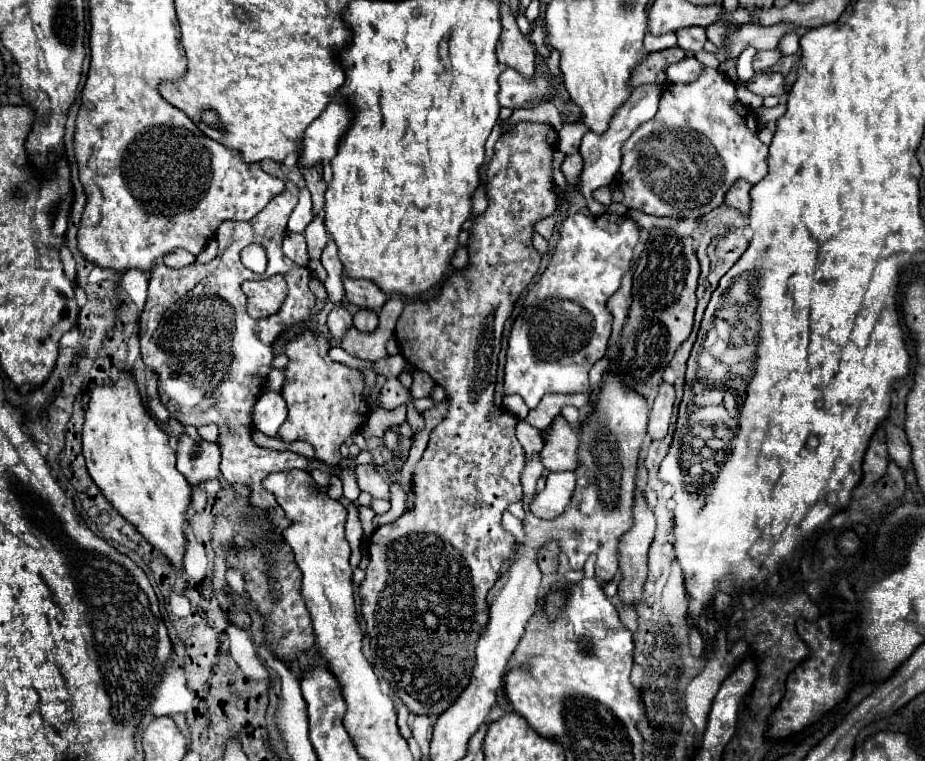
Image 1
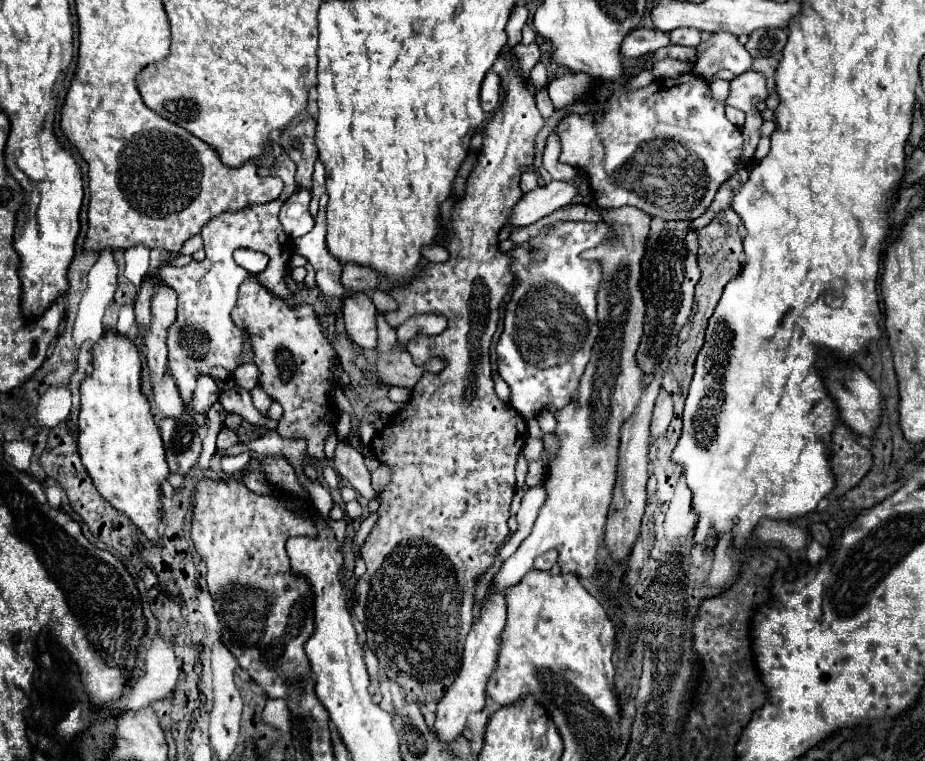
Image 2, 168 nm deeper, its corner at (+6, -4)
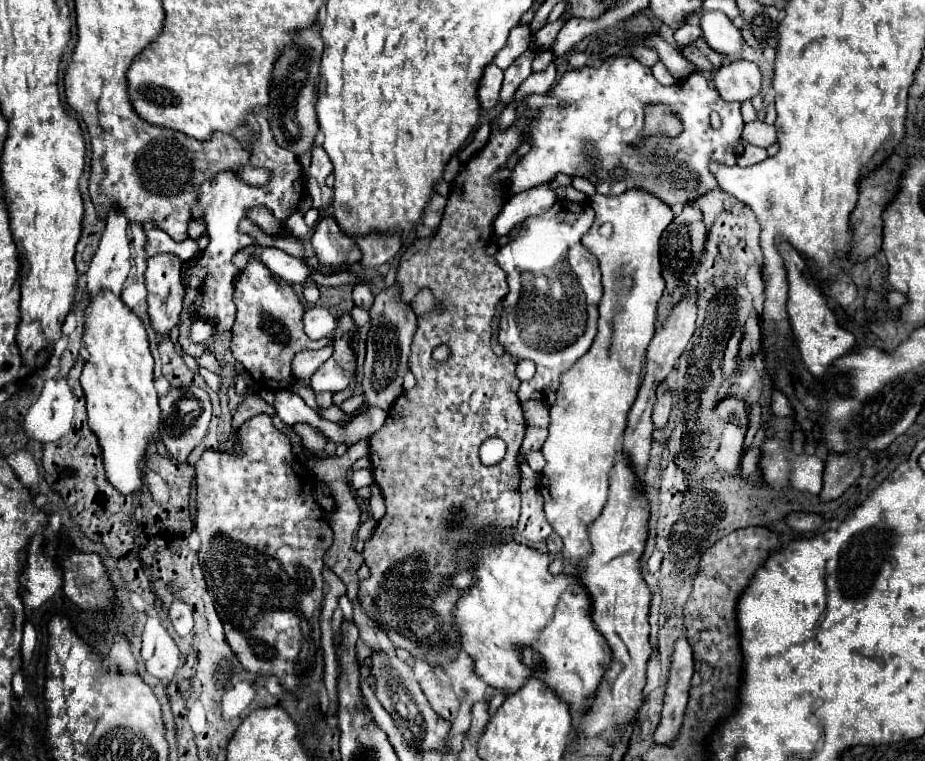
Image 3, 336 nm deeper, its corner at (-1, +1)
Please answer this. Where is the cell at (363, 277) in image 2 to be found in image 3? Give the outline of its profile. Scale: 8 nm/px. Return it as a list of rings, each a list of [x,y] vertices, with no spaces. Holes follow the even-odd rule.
[[[371,234],[371,236],[357,236],[355,238],[359,250],[361,250],[361,266],[363,268],[379,268],[395,258],[401,250],[399,236],[387,236],[387,234]]]

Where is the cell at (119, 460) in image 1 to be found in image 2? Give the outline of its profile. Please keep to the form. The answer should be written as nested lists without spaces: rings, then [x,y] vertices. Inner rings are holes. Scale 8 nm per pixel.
[[[104,331],[104,335],[94,343],[92,349],[92,367],[94,371],[82,381],[80,385],[80,397],[82,397],[82,409],[80,409],[80,435],[78,435],[78,453],[82,457],[82,463],[92,477],[98,493],[118,511],[124,511],[138,529],[150,539],[158,541],[158,515],[162,511],[162,489],[160,483],[168,477],[168,463],[164,455],[162,437],[158,431],[158,425],[154,423],[154,417],[150,413],[150,403],[140,391],[140,371],[142,361],[138,355],[136,345],[118,331]]]

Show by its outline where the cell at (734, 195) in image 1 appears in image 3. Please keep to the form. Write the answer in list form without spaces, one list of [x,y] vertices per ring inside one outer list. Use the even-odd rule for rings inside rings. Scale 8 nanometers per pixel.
[[[735,60],[735,62],[723,64],[715,72],[713,84],[725,100],[743,102],[743,100],[751,100],[761,92],[763,74],[755,62]]]

